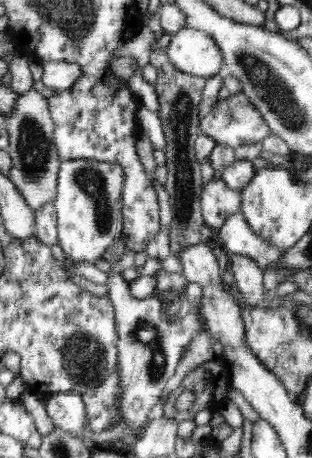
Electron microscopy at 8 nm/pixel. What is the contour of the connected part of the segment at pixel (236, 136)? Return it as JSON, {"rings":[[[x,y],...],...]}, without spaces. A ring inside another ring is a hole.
{"rings":[[[244,92],[231,95],[226,99],[219,99],[212,111],[199,119],[199,131],[216,141],[220,146],[238,147],[245,144],[262,143],[272,130],[256,106],[248,99]]]}

